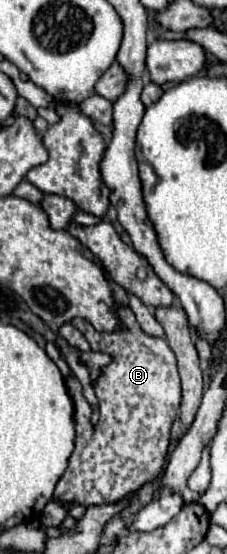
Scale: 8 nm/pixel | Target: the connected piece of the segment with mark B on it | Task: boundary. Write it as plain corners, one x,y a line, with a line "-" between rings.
132,324
128,330
122,330
122,332
112,332
108,334
108,354
114,356
112,364
110,366
104,366
102,372
98,374
96,378
96,384
94,384
94,392
98,396
98,402
100,402
100,420
94,426
90,426
90,406
86,404
86,400
82,396
74,398
74,418
76,418
76,448
70,456
70,464
64,472
64,476
60,478
60,482
56,484
56,490
54,490
54,498
56,502
76,502
76,504
82,504
82,506
92,506
92,504
108,504
108,502
116,502
118,498
130,494
130,492
136,492
144,482
150,482
154,480
162,466
164,466
164,458
166,458
166,452
168,452
168,446
170,446
170,428
172,428
172,422
178,414
178,408
180,408
180,376
178,376
178,368
176,368
176,356
174,352
170,350
170,346
166,344
166,340
162,338
150,338
146,336
138,324

